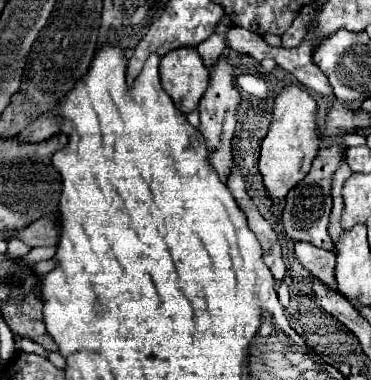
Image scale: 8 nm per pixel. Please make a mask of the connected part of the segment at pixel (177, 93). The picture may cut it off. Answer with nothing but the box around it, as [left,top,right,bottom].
[159,47,209,113]

